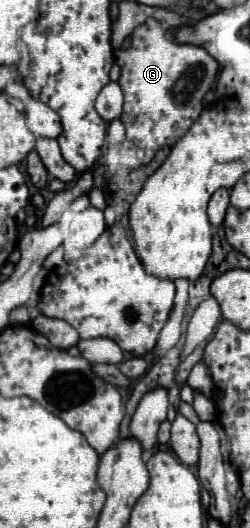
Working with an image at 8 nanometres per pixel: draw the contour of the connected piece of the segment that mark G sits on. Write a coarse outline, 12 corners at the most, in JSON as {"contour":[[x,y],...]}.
{"contour":[[153,17],[115,51],[121,165],[195,123],[219,63]]}

